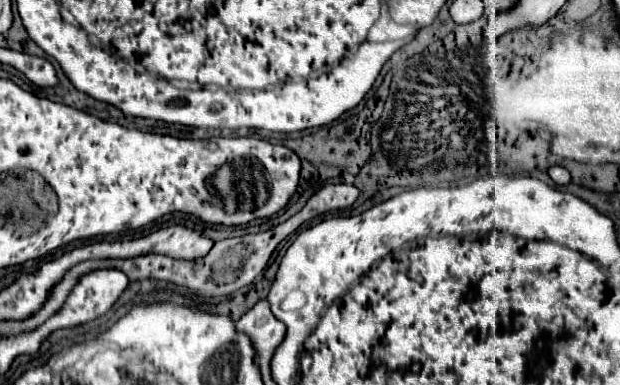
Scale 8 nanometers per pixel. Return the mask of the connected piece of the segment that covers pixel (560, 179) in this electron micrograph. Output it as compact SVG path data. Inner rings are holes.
M551 166L551 168L549 168L549 176L551 176L551 180L553 180L555 184L559 184L559 186L565 186L565 184L571 182L571 176L569 176L569 172L567 172L563 166Z

